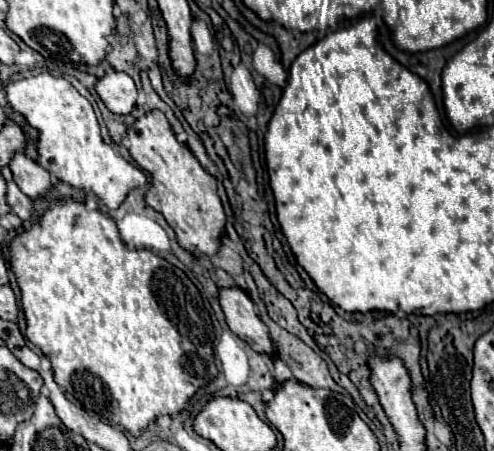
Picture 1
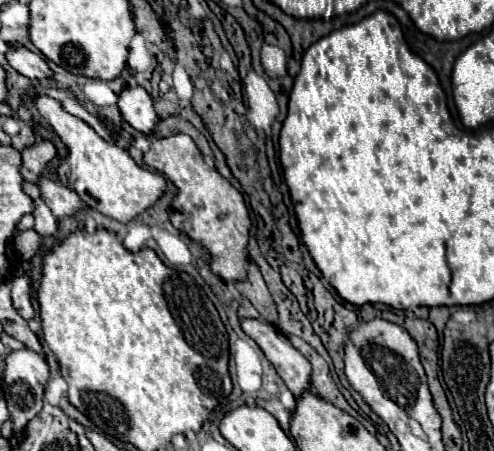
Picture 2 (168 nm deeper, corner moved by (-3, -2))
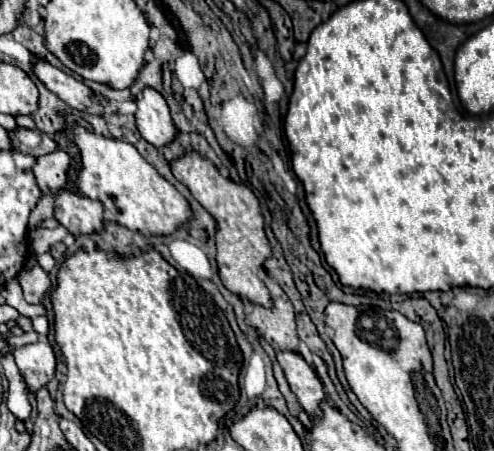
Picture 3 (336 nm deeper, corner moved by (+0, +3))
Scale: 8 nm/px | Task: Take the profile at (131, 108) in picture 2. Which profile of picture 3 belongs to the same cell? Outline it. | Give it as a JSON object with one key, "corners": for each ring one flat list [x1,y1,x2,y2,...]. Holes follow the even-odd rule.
{"corners":[[145,88,143,96,137,100,135,118,141,136,155,148,171,144,179,134,165,98,153,88]]}

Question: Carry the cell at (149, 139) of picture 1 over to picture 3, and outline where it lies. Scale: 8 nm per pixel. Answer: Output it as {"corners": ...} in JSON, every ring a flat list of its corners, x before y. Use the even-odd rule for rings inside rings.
{"corners":[[191,152,171,164,171,170,179,182,183,182,191,194,201,202,205,210,211,212,211,216,217,220,217,264,219,264,219,276,227,290,233,294,247,298,253,304,259,304,263,308,271,308,273,300,259,278,259,272,263,270,265,260,271,258,271,244,265,236,265,220,259,206,257,196,243,184,237,184,229,178,223,178,219,170,205,160,201,154]]}

